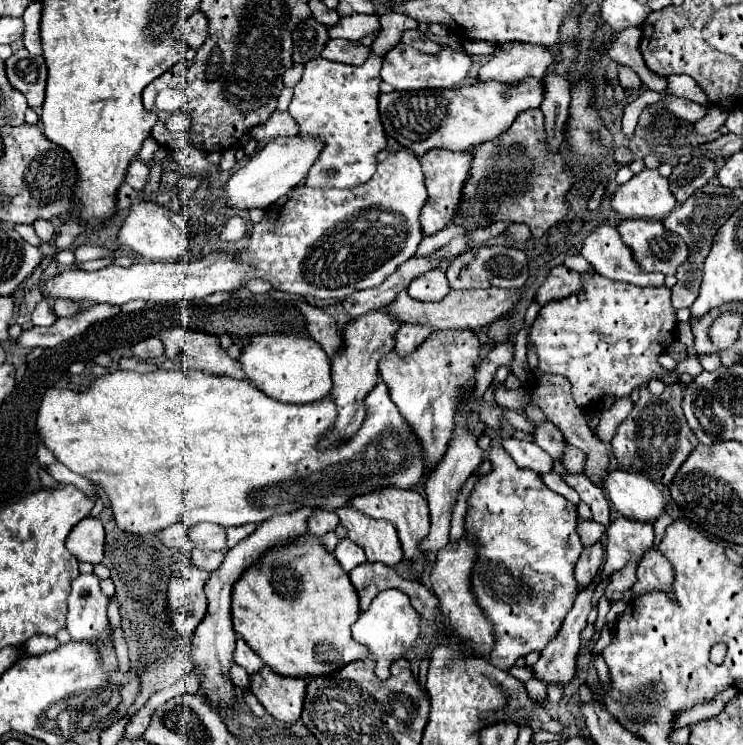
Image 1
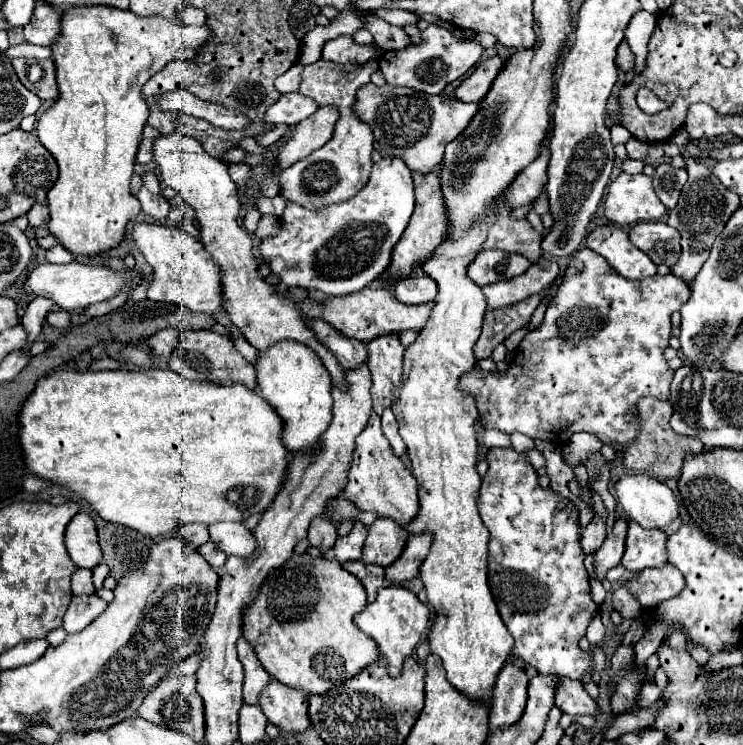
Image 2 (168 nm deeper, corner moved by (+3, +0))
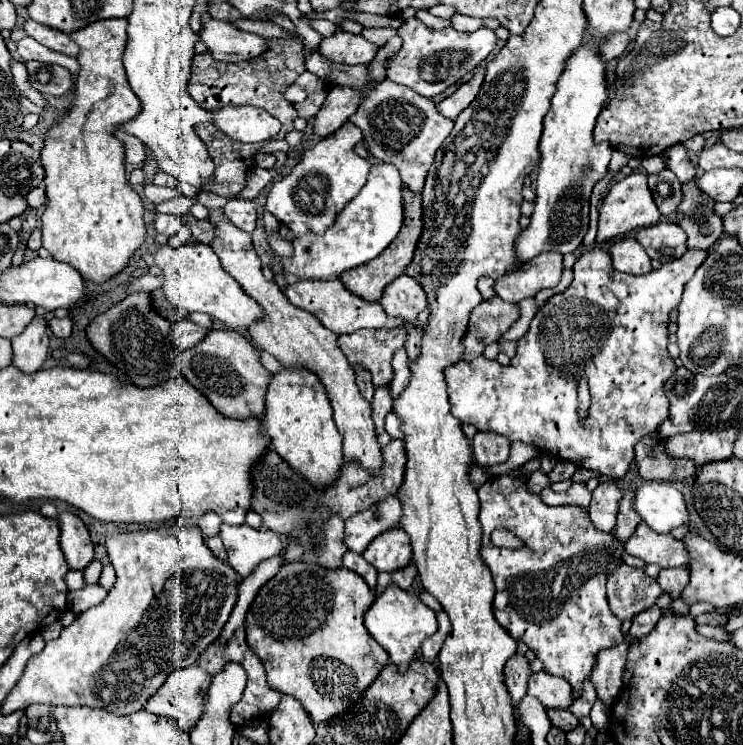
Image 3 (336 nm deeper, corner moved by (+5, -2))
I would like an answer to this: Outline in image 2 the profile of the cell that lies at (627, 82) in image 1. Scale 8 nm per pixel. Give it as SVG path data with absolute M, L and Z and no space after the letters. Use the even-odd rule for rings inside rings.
M624 41L618 45L616 65L618 65L618 67L624 71L624 73L630 73L630 71L632 71L632 67L634 67L634 55L632 55L630 47L628 47Z

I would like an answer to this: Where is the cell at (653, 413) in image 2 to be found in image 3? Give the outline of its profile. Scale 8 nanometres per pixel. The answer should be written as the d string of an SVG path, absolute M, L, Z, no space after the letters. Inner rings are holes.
M654 433L636 445L636 465L642 479L650 481L684 481L698 469L688 459L672 459L664 455L664 439Z

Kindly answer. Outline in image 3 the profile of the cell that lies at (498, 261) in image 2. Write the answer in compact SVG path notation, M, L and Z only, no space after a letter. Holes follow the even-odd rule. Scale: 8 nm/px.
M482 277L482 279L478 281L478 291L480 291L480 295L482 295L484 299L494 297L494 295L496 295L496 293L494 293L494 279Z

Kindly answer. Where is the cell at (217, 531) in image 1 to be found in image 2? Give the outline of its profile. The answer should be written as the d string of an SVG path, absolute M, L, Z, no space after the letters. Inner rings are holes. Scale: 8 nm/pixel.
M214 523L208 527L210 541L226 555L248 557L256 549L252 533L242 523Z

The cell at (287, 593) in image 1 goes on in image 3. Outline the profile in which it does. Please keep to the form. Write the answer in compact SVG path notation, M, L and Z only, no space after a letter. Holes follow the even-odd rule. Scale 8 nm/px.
M286 563L278 575L274 579L270 579L258 593L258 597L254 599L254 603L250 605L248 609L248 615L246 615L246 641L250 645L250 649L260 657L260 661L264 663L266 667L266 673L268 673L268 685L274 689L274 691L280 691L280 693L286 693L286 695L292 695L296 701L302 703L304 711L308 713L308 717L312 719L312 723L330 723L334 721L336 717L340 717L342 713L346 713L356 701L362 699L362 695L366 693L366 689L374 683L374 679L380 675L380 671L390 663L390 657L386 655L386 651L382 651L382 647L378 647L378 643L374 643L374 639L370 639L370 633L366 631L364 627L364 613L370 609L370 605L374 603L376 595L374 591L370 591L370 587L366 585L366 581L360 577L360 575L354 575L354 571L346 571L344 567L338 569L338 571L326 571L324 567L316 565L316 563Z

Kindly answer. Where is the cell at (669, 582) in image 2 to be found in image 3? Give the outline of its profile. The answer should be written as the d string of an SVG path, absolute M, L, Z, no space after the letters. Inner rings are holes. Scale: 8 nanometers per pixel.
M674 567L674 569L662 569L658 583L664 593L668 593L672 599L678 599L688 585L690 571L686 567Z

